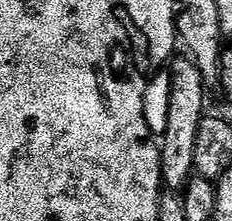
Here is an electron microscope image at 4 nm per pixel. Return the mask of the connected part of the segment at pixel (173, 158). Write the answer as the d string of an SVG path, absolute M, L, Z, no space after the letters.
M178 56L171 65L173 74L169 77L169 110L165 113L165 141L163 137L160 142L162 184L171 191L184 190L189 178L194 174L196 140L201 120L207 113L205 110L207 88L203 75L193 59L182 56L181 58Z

